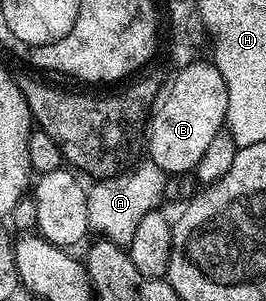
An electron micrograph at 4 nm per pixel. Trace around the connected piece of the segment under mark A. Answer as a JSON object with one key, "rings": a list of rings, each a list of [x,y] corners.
{"rings":[[[149,160],[136,163],[130,170],[124,170],[115,177],[94,181],[87,189],[86,207],[89,228],[108,241],[122,246],[130,245],[142,217],[158,209],[163,203],[168,175]]]}

